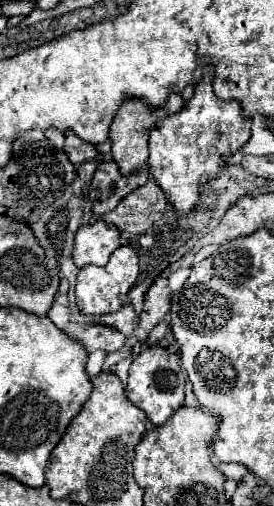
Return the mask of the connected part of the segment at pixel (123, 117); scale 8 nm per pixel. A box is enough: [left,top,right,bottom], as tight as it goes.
[109,95,183,175]

